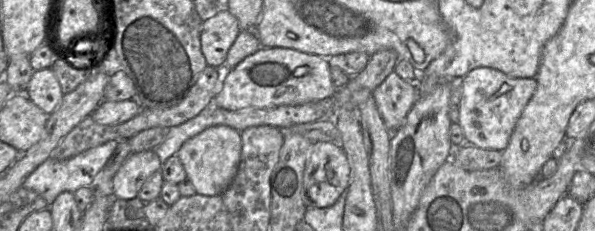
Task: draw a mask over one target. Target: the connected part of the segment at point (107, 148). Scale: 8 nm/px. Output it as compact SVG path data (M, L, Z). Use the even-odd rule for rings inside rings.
M111 140L64 161L50 157L27 177L22 187L41 195L50 206L62 192L74 193L81 187L92 186L96 175L104 168L117 145L117 141Z

